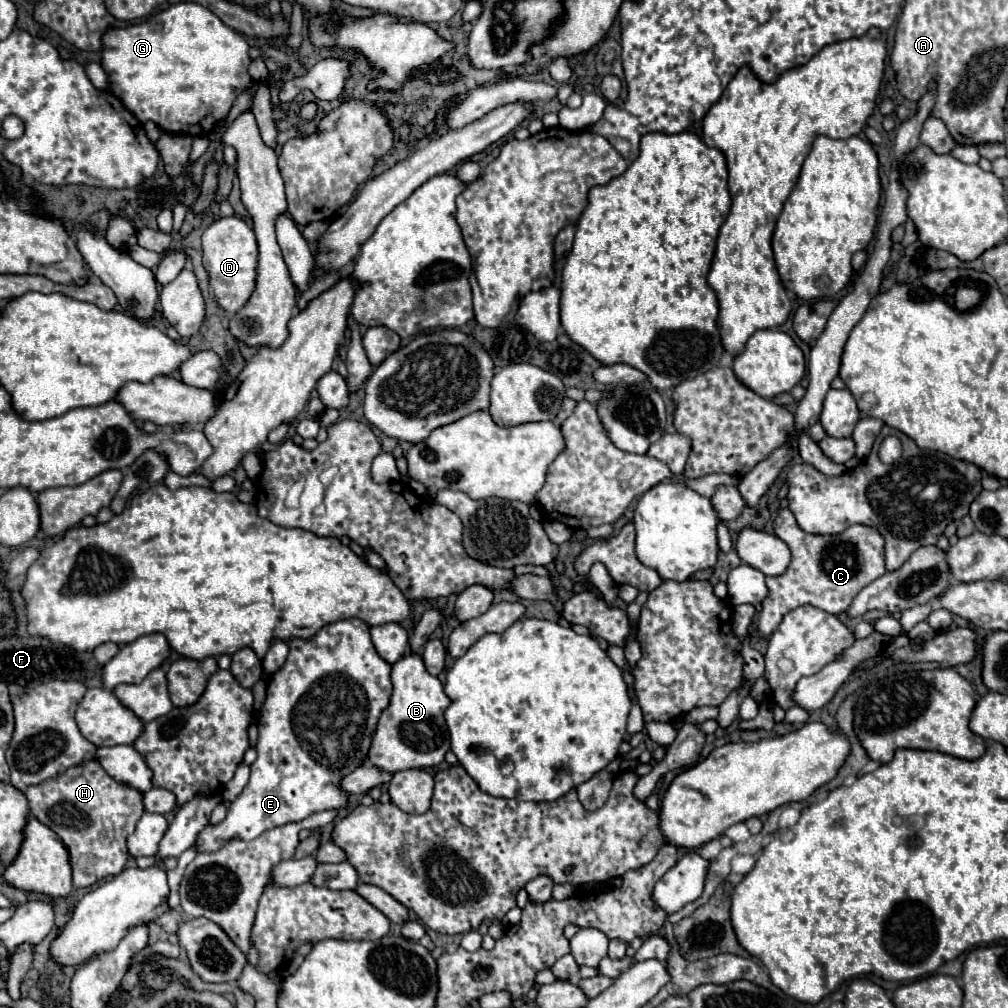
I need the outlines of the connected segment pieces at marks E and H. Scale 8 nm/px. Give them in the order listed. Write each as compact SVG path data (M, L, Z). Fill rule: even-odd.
M348 618L348 620L338 620L334 624L328 624L324 628L320 628L312 638L304 640L304 638L290 638L288 640L288 646L290 646L290 654L284 662L284 666L280 670L276 670L270 678L268 678L268 688L266 688L266 702L264 706L260 708L260 728L258 728L258 744L256 744L256 752L258 752L258 758L256 762L250 766L252 772L250 772L250 780L246 784L246 788L242 790L242 794L230 804L228 808L228 814L226 818L218 824L218 826L212 826L208 824L200 834L198 834L198 840L196 840L196 846L200 852L216 852L220 846L224 846L228 840L234 840L234 838L240 838L240 840L252 840L252 838L258 838L262 832L270 830L270 828L276 828L276 826L284 826L284 824L290 824L290 822L300 822L304 818L308 818L310 814L314 812L322 812L322 810L342 810L348 806L348 792L340 786L340 780L354 772L358 766L362 766L364 762L368 762L368 750L370 750L370 744L372 744L372 734L376 732L376 724L378 724L378 718L382 714L382 710L390 704L390 696L392 696L392 682L390 682L390 670L392 666L388 662L384 662L372 640L370 640L370 626L366 622L362 622L360 618Z
M86 760L64 770L56 778L30 786L26 798L32 814L56 832L68 848L76 888L92 886L106 876L116 876L124 870L128 860L126 838L144 814L140 790L108 776L98 760Z

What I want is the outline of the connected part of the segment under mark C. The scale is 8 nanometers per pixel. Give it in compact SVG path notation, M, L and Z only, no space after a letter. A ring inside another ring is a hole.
M782 508L774 518L774 532L792 550L792 562L784 574L766 578L770 594L766 596L762 610L754 616L752 622L760 636L770 636L790 610L804 604L816 606L828 614L842 614L864 586L886 572L884 538L872 526L852 524L842 534L816 536L804 532L798 526L794 514L788 508Z

